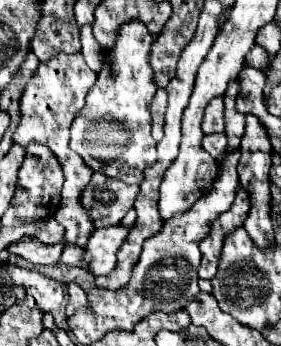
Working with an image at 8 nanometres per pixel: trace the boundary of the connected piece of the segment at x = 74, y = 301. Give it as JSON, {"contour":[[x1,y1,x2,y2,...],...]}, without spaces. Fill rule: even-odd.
{"contour":[[68,283,68,305,66,305,66,315,72,317,78,307,86,307,88,299,84,289,78,283]]}

